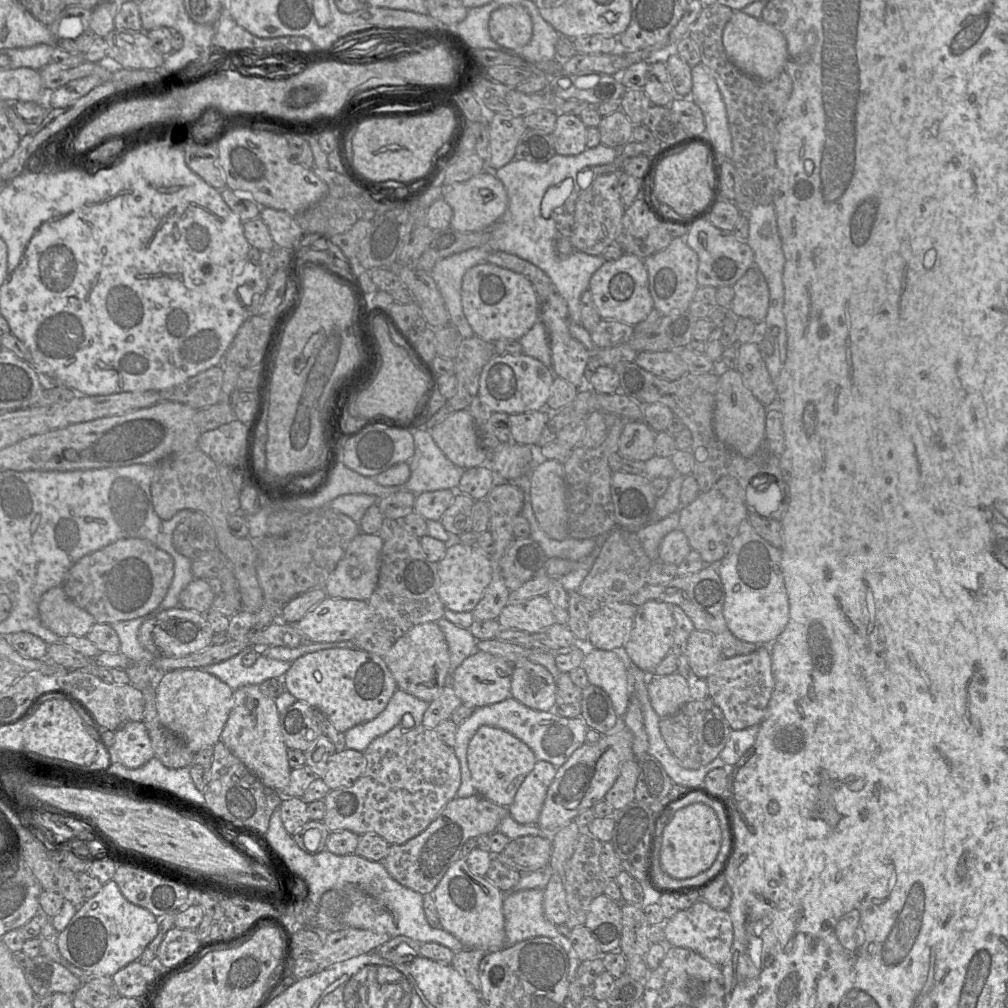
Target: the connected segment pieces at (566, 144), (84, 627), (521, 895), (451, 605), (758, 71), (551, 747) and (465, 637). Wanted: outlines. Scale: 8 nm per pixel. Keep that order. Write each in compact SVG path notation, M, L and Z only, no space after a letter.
M558 115L551 136L556 154L578 155L587 148L587 126L579 116Z
M62 585L47 590L38 603L38 614L45 627L64 638L85 636L95 619L68 598Z
M543 889L521 890L506 895L503 901L503 914L505 918L505 946L511 946L533 937L549 937L560 944L569 957L569 983L576 980L577 970L582 961L578 958L569 938L561 934L557 926L546 919L543 909Z
M458 541L451 542L442 560L438 562L438 594L446 609L454 612L472 612L491 582L490 556L486 556L478 547L466 546Z
M734 11L726 23L723 46L730 61L745 74L762 81L771 81L785 71L788 60L787 42L779 27L762 17L755 18L743 11Z
M511 696L501 702L475 708L472 715L458 725L453 747L461 771L461 784L457 791L459 798L467 798L477 793L467 763L467 749L478 728L484 725L509 732L523 741L533 751L537 760L548 761L556 767L563 765L571 754L586 742L586 731L589 729L582 717L565 718L557 715L553 710L548 712L534 710Z
M444 617L436 623L442 630L449 648L449 673L453 674L466 658L478 651L478 641L469 629L455 625Z

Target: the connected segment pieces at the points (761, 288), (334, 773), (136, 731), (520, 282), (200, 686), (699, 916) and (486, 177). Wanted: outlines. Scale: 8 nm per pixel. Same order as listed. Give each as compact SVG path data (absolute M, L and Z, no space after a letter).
M752 265L732 287L734 290L734 298L729 312L737 318L748 317L755 323L763 322L769 306L769 288L759 268L756 265Z
M345 748L329 758L322 779L330 790L344 788L352 785L364 773L365 768L363 752Z
M144 723L123 724L115 731L115 742L110 747L111 764L120 763L136 769L155 757L151 739Z
M488 262L475 265L465 273L461 298L464 315L475 335L488 342L494 343L501 339L519 341L540 320L541 303L530 280L520 273Z
M177 669L157 679L155 698L161 723L174 733L193 753L214 746L232 709L234 691L203 669Z
M699 899L686 910L679 910L668 919L664 933L669 946L691 949L719 967L731 958L734 934L729 912L714 909L703 899Z
M489 172L480 174L446 188L443 199L453 211L450 228L459 232L480 231L498 222L508 207L508 196L503 183Z

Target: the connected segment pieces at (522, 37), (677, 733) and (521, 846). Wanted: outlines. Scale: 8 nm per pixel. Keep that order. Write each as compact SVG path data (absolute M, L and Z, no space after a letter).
M505 5L490 15L490 36L494 42L505 48L524 47L530 41L532 32L531 16L521 5Z
M709 696L702 700L690 699L674 715L661 718L659 729L669 750L687 769L698 769L717 758L732 731L722 710Z
M521 836L509 841L504 850L493 855L502 864L527 874L548 868L552 852L550 836Z

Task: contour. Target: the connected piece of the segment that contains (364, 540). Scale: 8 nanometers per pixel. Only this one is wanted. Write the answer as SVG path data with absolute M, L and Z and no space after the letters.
M358 534L349 544L344 555L331 573L325 585L328 597L368 601L379 578L380 554L384 540L378 534Z

